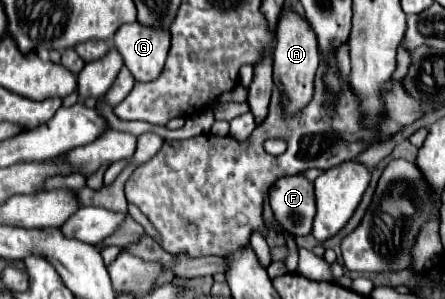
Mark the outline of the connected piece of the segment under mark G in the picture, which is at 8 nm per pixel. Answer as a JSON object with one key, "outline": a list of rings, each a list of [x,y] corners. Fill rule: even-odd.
{"outline":[[[134,21],[122,25],[112,37],[112,43],[136,81],[152,81],[162,73],[170,49],[170,31],[162,27],[144,27]]]}

